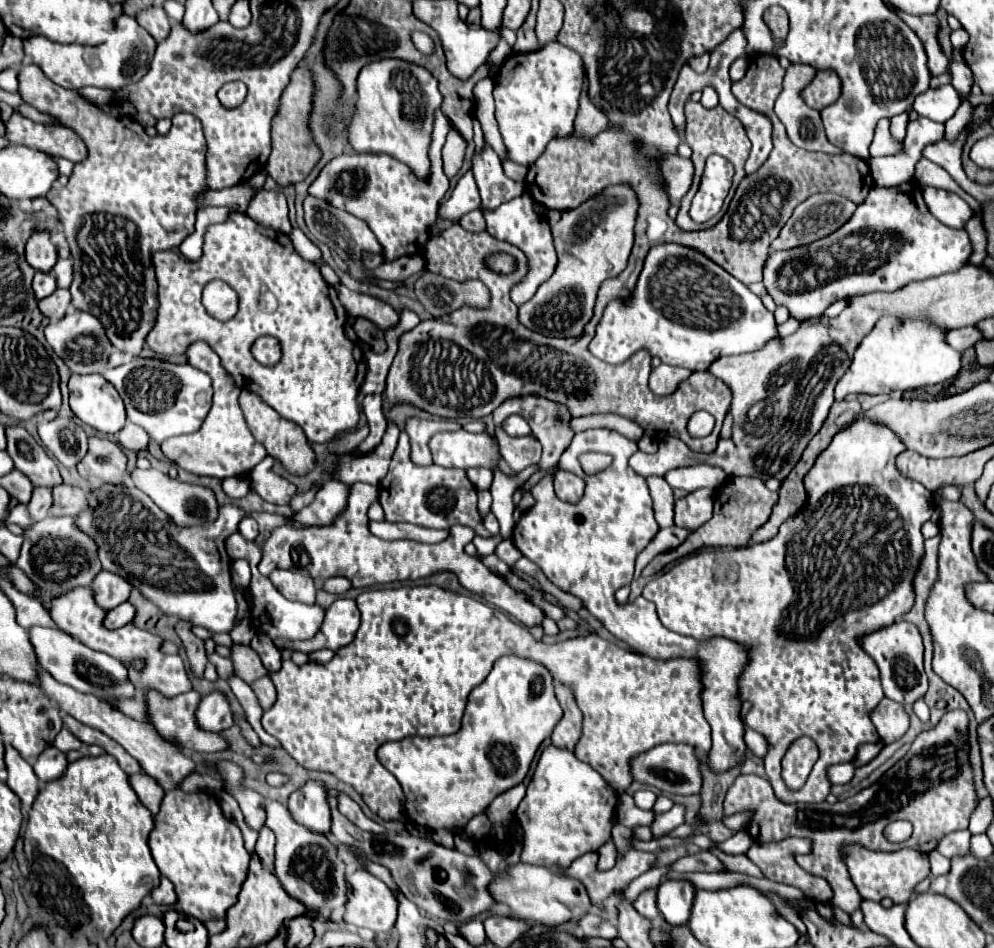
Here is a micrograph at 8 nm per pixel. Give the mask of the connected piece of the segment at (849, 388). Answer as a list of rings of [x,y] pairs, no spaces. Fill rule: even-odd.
[[[883,315],[873,331],[859,343],[849,371],[835,387],[835,401],[849,393],[885,395],[891,391],[907,391],[953,379],[961,369],[961,353],[945,341],[945,329],[923,319],[899,319]]]

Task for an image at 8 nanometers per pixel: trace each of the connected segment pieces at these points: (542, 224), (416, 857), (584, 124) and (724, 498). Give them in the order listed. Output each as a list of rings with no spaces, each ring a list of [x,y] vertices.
[[[527,195],[515,197],[513,201],[507,201],[505,205],[497,207],[493,211],[483,211],[483,213],[485,213],[485,221],[487,221],[487,231],[501,241],[509,241],[509,243],[517,245],[529,259],[527,277],[517,287],[513,287],[513,291],[511,291],[511,301],[519,307],[519,305],[527,303],[537,293],[541,283],[545,283],[557,267],[557,251],[553,245],[551,225],[549,225],[545,215],[541,215],[533,209],[533,201]]]
[[[331,795],[331,815],[333,835],[341,843],[359,847],[369,861],[387,867],[401,893],[429,915],[453,923],[467,923],[475,915],[485,913],[491,905],[495,905],[493,897],[487,891],[487,885],[493,881],[493,873],[487,869],[481,857],[469,857],[457,849],[447,849],[429,837],[413,837],[409,833],[375,835],[361,831],[345,815],[339,813],[335,795]]]
[[[587,83],[583,85],[583,93],[579,99],[579,111],[575,119],[575,135],[577,137],[595,137],[597,133],[603,131],[603,127],[609,125],[605,113],[597,109],[589,99],[587,99]]]
[[[729,477],[727,483],[723,483],[717,491],[717,497],[715,497],[715,511],[713,511],[713,517],[701,525],[697,531],[693,531],[677,549],[671,549],[671,551],[665,551],[661,555],[657,555],[645,569],[643,569],[643,575],[655,575],[659,573],[665,565],[697,551],[697,549],[703,549],[703,547],[747,547],[749,541],[751,541],[751,535],[761,527],[765,525],[765,521],[769,519],[769,513],[773,509],[773,505],[777,503],[777,493],[769,491],[763,483],[763,479],[757,479],[757,477]]]

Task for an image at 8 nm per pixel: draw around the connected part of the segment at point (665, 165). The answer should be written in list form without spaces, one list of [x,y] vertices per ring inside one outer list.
[[[679,155],[661,157],[659,169],[661,169],[661,175],[667,183],[667,191],[669,191],[669,197],[673,201],[673,205],[679,205],[681,197],[689,191],[689,187],[693,183],[693,173],[695,173],[693,161],[683,159]]]

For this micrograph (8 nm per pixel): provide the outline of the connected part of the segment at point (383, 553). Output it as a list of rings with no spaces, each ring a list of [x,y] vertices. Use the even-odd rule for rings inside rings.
[[[353,483],[349,493],[347,509],[341,517],[335,519],[329,527],[319,529],[293,529],[287,525],[275,527],[271,535],[261,545],[263,559],[259,563],[261,575],[269,575],[273,569],[305,569],[311,577],[335,577],[335,575],[347,575],[353,581],[353,587],[371,587],[377,583],[391,583],[391,581],[405,581],[405,579],[421,579],[437,571],[453,571],[461,585],[477,595],[483,595],[491,605],[503,609],[513,619],[525,623],[527,627],[539,627],[545,619],[545,613],[529,601],[529,597],[521,591],[515,591],[505,577],[495,575],[489,571],[479,559],[469,557],[463,551],[463,525],[453,525],[451,535],[435,545],[419,543],[411,539],[399,539],[399,541],[385,541],[375,537],[367,523],[367,511],[377,501],[377,487],[367,483]]]

